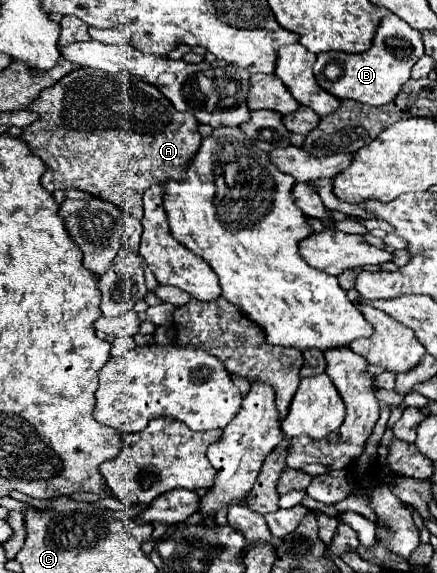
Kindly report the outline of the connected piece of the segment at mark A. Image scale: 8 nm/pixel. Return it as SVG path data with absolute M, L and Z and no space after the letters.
M77 68L53 86L45 88L27 110L39 114L39 118L23 128L21 140L27 142L29 150L47 166L41 186L49 192L67 190L71 186L81 188L87 194L117 204L137 220L143 216L145 190L151 184L185 180L185 168L193 162L193 156L201 144L201 134L197 130L199 122L189 112L177 112L153 84L141 82L135 76L117 76L101 70Z

